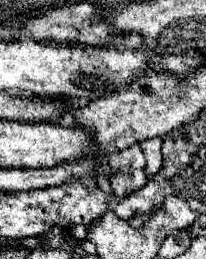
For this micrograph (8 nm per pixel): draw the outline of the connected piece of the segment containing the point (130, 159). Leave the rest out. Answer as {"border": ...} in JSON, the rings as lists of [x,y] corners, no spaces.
{"border":[[[131,145],[123,151],[115,151],[111,155],[111,165],[117,167],[117,177],[111,177],[111,187],[117,197],[129,195],[133,191],[139,191],[141,185],[147,183],[145,177],[145,157],[139,149],[139,145]]]}

